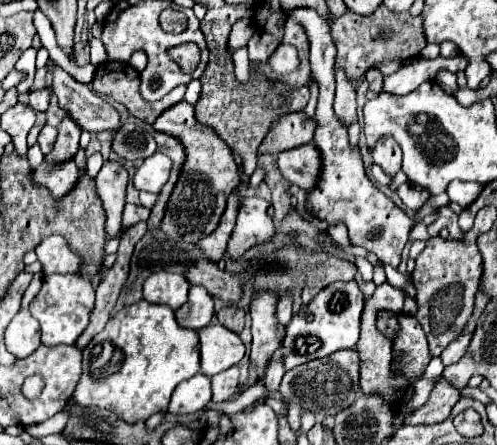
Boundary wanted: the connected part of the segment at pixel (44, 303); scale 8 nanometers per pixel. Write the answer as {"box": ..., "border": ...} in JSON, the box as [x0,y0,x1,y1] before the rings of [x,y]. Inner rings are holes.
{"box":[31,274,95,346],"border":[[[53,274],[43,278],[43,286],[31,302],[31,314],[41,324],[41,342],[45,346],[75,344],[79,334],[89,324],[89,314],[95,302],[95,286],[81,274]]]}

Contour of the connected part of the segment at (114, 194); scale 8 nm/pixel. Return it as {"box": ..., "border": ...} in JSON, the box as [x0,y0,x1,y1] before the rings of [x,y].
{"box":[95,162,127,238],"border":[[[105,162],[99,170],[99,176],[95,178],[97,196],[103,202],[105,210],[105,232],[107,238],[113,238],[119,234],[121,228],[121,214],[125,206],[125,188],[127,188],[127,172],[119,162]]]}

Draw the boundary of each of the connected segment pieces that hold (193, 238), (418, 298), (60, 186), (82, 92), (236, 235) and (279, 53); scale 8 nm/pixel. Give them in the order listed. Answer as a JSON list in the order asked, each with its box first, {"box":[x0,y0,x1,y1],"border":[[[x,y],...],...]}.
[{"box":[153,100,241,244],"border":[[[185,100],[165,110],[155,120],[153,128],[157,132],[177,138],[185,148],[185,162],[179,174],[179,180],[167,200],[165,214],[161,220],[161,230],[173,240],[185,240],[195,244],[217,228],[221,214],[225,210],[227,196],[241,182],[239,168],[233,162],[231,148],[225,146],[225,142],[221,142],[221,138],[217,138],[213,130],[209,130],[207,126],[201,126],[195,120],[193,106],[187,104]]]},{"box":[411,234,481,356],"border":[[[465,234],[463,242],[447,242],[439,236],[431,238],[425,250],[417,256],[415,272],[411,274],[411,282],[415,286],[415,302],[417,302],[417,320],[425,330],[431,356],[439,356],[443,348],[463,332],[471,310],[475,292],[481,282],[481,254],[477,250],[475,238],[469,240]]]},{"box":[35,162,79,198],"border":[[[43,162],[35,170],[35,182],[47,186],[55,198],[63,198],[65,194],[69,194],[69,190],[73,190],[73,186],[77,184],[77,178],[79,170],[75,162],[65,162],[59,166],[45,166]]]},{"box":[49,62,119,132],"border":[[[49,62],[53,70],[53,94],[59,98],[59,106],[69,112],[69,116],[87,132],[117,130],[119,114],[101,96],[97,96],[89,86],[75,82],[67,72]]]},{"box":[227,196,275,260],"border":[[[247,196],[241,200],[235,228],[227,242],[227,256],[239,260],[249,248],[267,244],[275,236],[275,224],[267,210],[271,206],[267,200],[257,196]]]},{"box":[269,44,299,74],"border":[[[281,44],[269,58],[271,68],[277,74],[291,74],[293,70],[297,70],[299,66],[299,58],[297,58],[297,50],[289,44]]]}]

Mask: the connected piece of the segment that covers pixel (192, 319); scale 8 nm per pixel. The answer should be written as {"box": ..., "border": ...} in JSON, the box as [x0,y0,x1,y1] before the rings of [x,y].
{"box":[175,286,215,330],"border":[[[191,286],[189,300],[185,302],[185,306],[181,306],[175,312],[179,326],[191,328],[191,330],[201,330],[209,326],[209,322],[213,320],[213,314],[215,314],[213,298],[203,286]]]}

